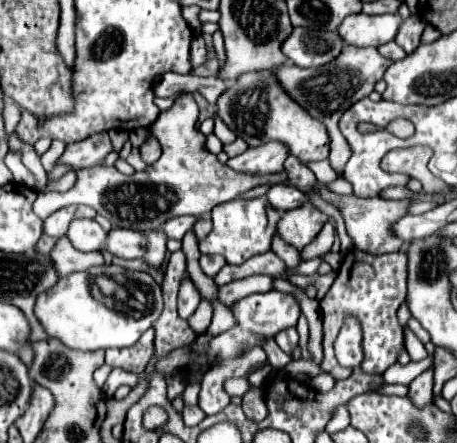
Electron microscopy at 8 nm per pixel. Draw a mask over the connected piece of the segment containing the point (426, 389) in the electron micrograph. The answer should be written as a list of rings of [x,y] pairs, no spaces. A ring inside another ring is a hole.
[[[432,367],[420,373],[414,383],[410,383],[410,393],[408,397],[414,401],[414,405],[422,407],[432,403]]]

